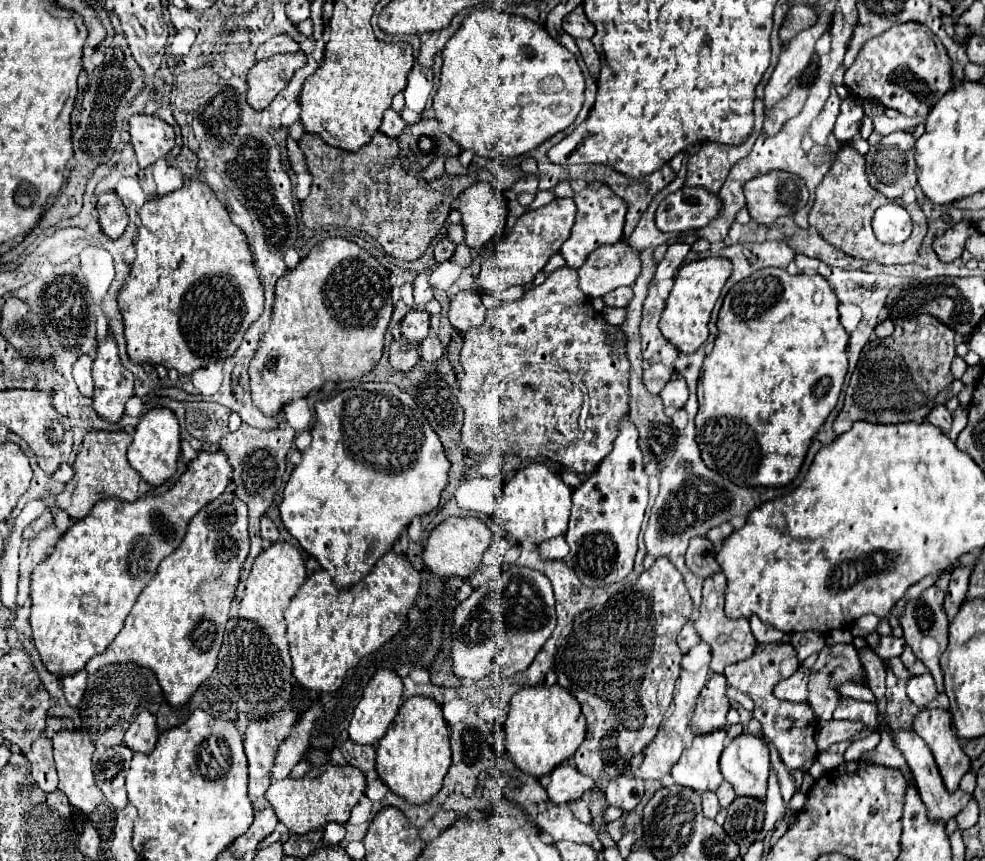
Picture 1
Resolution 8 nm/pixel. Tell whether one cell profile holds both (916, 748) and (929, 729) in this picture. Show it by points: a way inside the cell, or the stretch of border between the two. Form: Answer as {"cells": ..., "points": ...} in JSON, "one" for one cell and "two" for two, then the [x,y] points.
{"cells":"two","points":[[911,726],[912,731],[918,732],[919,736],[925,740],[927,746],[931,749],[942,779]]}

